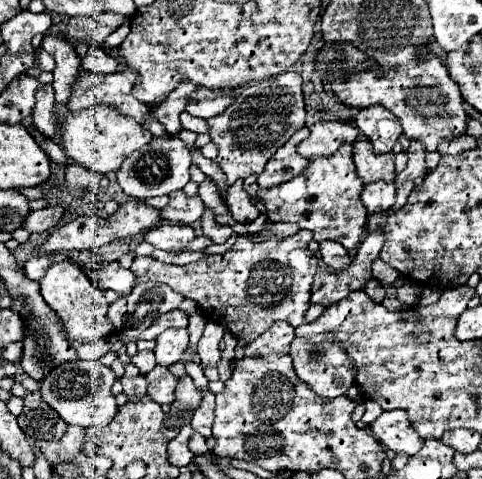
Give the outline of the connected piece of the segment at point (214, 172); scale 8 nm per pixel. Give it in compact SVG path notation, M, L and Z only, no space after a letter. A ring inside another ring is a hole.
M194 146L190 148L190 154L192 158L192 162L206 174L206 176L210 176L218 186L220 186L220 190L222 190L222 200L226 200L224 196L227 195L228 184L226 180L226 176L224 176L224 172L220 170L220 166L213 161L209 160L202 155L201 152L198 152Z

